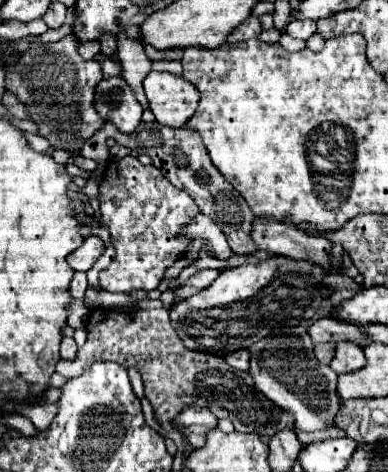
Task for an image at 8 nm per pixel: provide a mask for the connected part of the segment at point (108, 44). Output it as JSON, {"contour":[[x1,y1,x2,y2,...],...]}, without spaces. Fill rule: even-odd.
{"contour":[[104,33,100,37,101,49,106,56,112,56,117,50,117,41,115,36,110,33]]}

